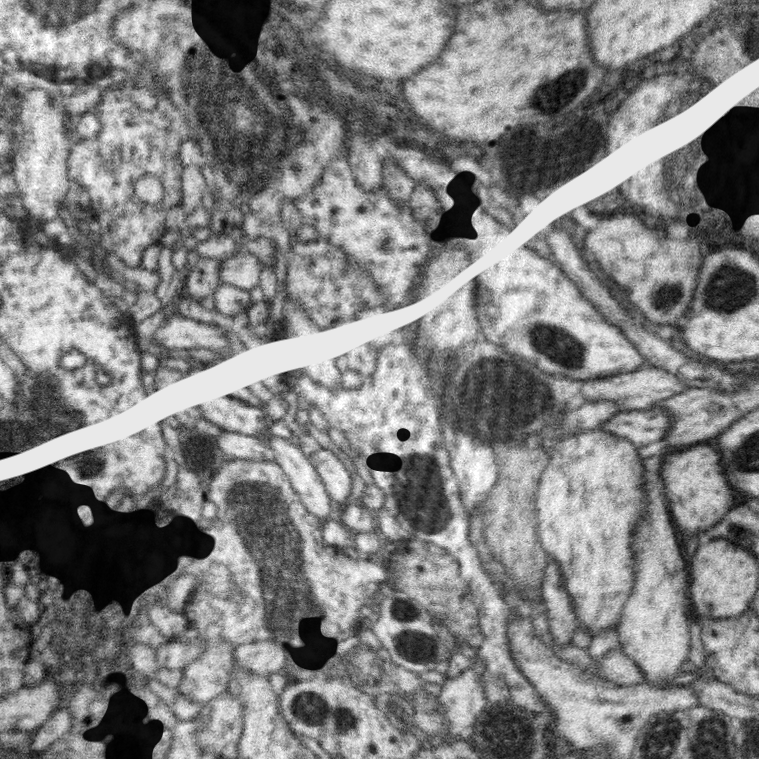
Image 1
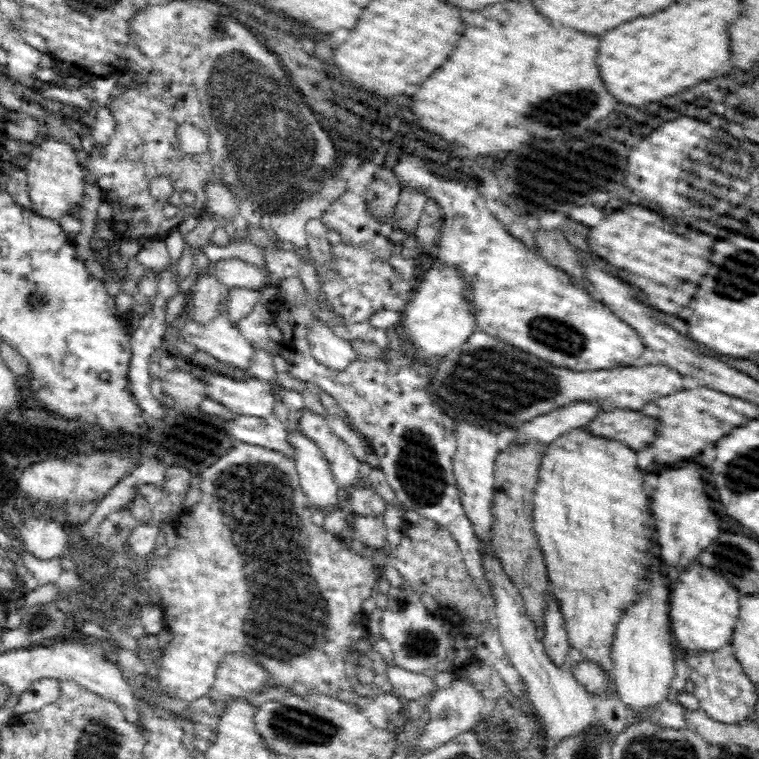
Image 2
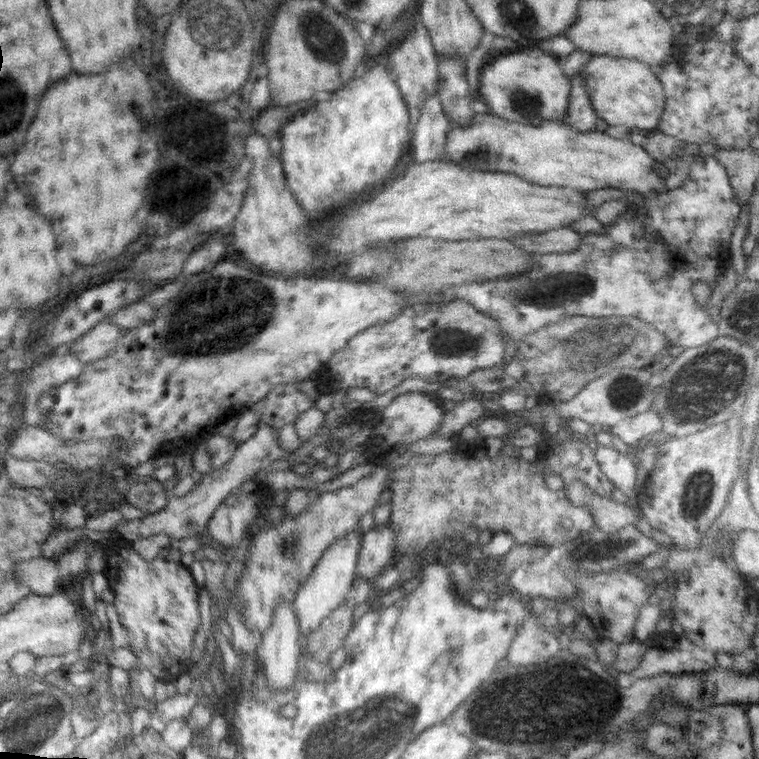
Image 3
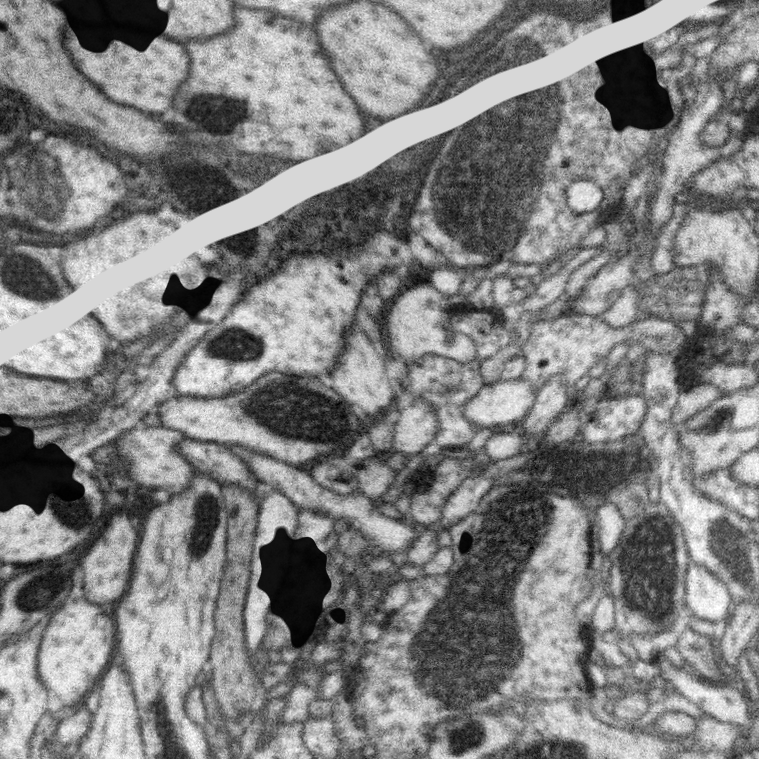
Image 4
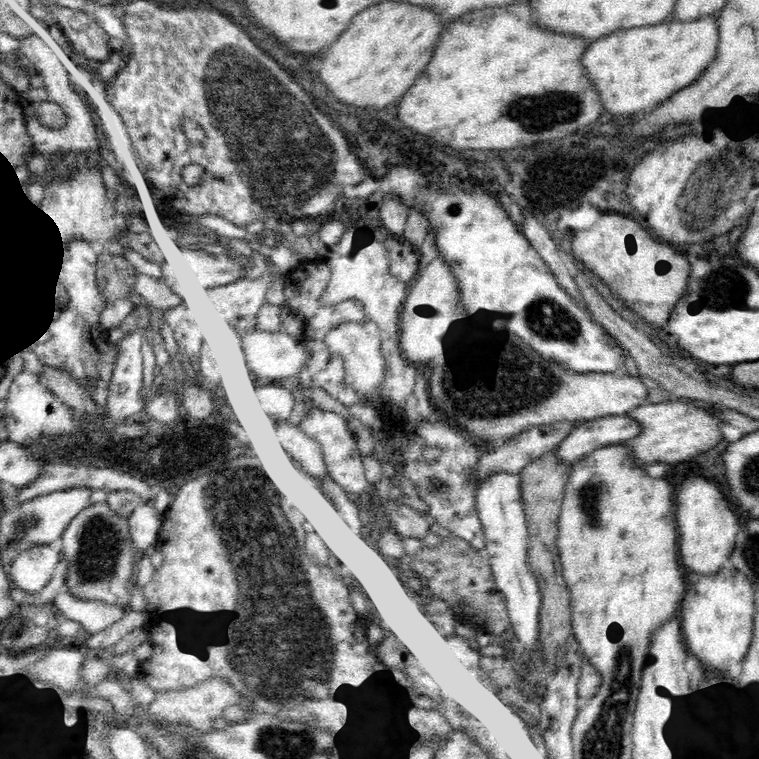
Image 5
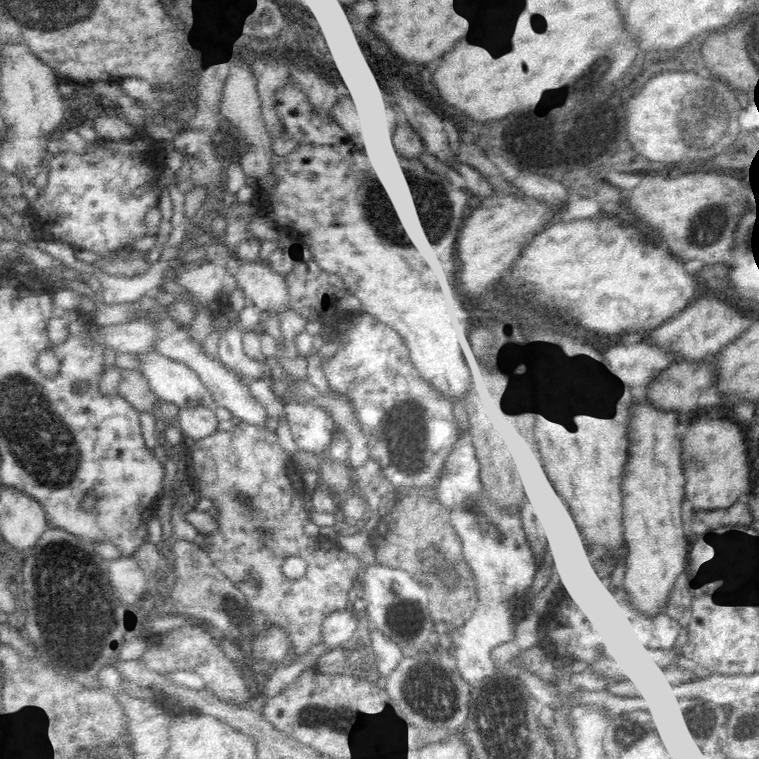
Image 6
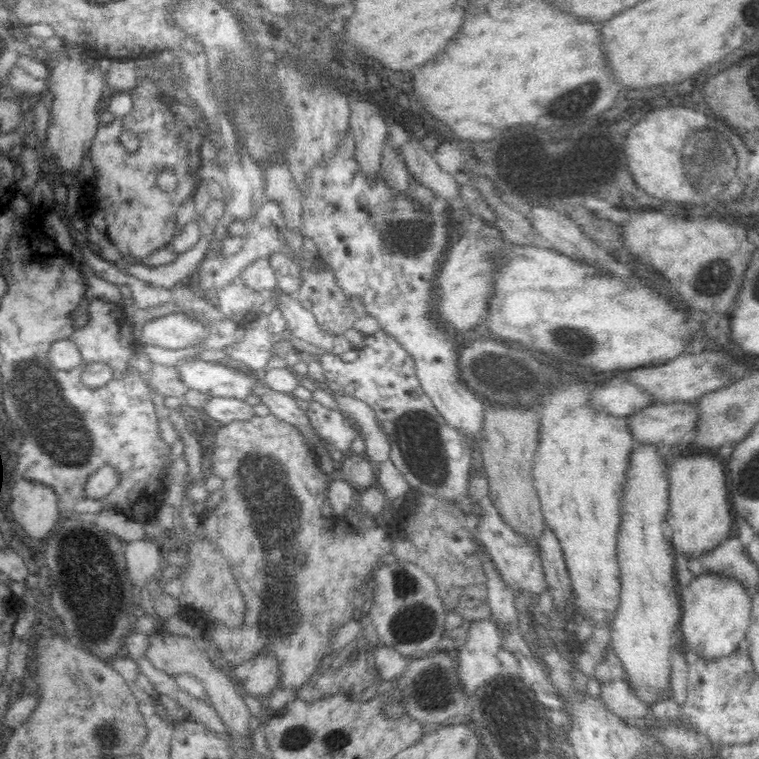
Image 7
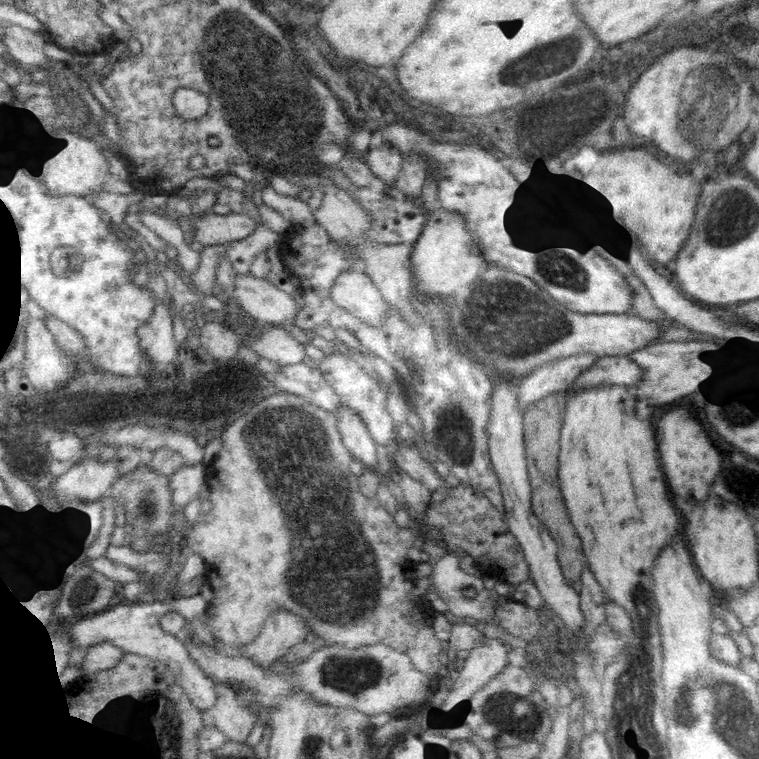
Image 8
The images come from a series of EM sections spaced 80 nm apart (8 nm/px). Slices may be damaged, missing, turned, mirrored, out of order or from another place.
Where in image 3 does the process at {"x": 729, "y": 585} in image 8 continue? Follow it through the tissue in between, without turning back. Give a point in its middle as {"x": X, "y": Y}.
{"x": 628, "y": 93}

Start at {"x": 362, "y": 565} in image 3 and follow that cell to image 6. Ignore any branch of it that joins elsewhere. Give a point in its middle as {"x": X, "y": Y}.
{"x": 196, "y": 422}

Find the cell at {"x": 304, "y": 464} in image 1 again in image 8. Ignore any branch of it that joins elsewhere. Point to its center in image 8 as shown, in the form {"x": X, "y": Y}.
{"x": 357, "y": 440}

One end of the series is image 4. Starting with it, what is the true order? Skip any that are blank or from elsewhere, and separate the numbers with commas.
4, 5, 8, 2, 1, 7, 6, 3

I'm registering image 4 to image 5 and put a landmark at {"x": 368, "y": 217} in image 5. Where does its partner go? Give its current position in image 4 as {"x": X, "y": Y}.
{"x": 412, "y": 268}

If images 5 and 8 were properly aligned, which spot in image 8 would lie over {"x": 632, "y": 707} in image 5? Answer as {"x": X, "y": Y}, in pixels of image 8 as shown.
{"x": 661, "y": 651}

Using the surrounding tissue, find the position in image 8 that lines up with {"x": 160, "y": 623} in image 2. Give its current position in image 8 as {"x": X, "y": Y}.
{"x": 205, "y": 579}

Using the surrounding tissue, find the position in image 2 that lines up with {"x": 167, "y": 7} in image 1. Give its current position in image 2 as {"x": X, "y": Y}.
{"x": 201, "y": 16}

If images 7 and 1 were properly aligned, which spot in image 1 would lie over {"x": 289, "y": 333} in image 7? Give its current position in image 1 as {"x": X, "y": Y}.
{"x": 277, "y": 330}

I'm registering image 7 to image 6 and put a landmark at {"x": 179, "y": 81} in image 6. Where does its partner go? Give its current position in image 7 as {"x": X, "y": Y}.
{"x": 210, "y": 58}

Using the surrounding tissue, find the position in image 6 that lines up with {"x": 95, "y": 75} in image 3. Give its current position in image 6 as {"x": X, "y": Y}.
{"x": 628, "y": 9}

